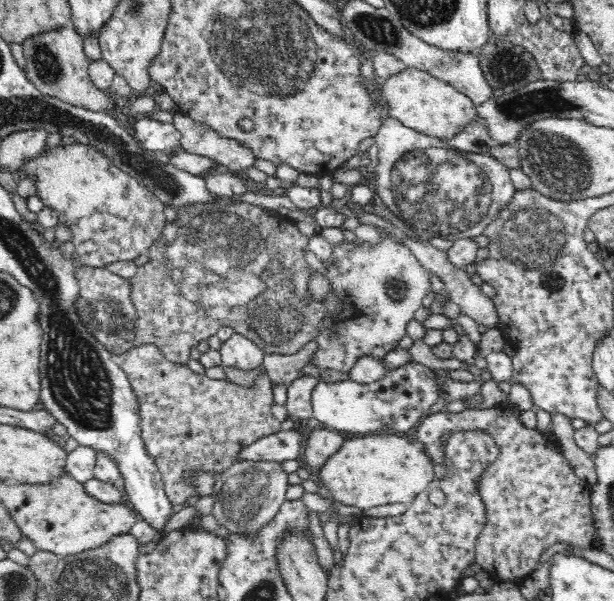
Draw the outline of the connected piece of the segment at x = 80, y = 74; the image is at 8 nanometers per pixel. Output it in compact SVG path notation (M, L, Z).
M66 26L60 30L52 30L52 32L28 38L22 44L24 57L26 57L25 75L40 92L48 96L88 112L104 113L111 110L111 96L100 90L90 78L87 71L89 59L82 47L84 39L78 33L76 26Z

